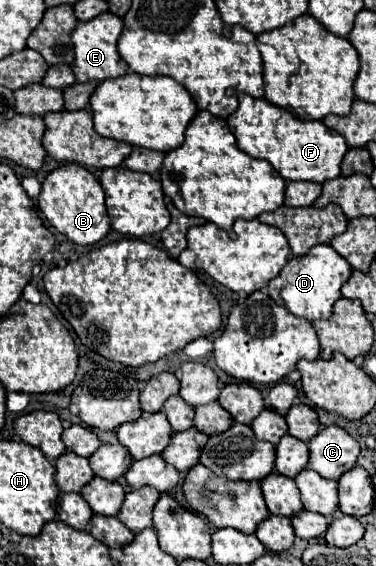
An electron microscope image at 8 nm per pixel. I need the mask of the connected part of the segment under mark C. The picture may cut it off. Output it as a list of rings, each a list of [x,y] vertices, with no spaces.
[[[339,425],[323,427],[309,443],[309,469],[325,479],[337,481],[351,469],[359,455],[359,443]]]

